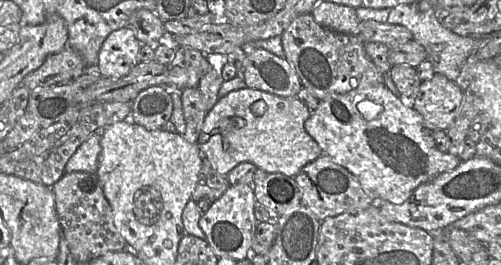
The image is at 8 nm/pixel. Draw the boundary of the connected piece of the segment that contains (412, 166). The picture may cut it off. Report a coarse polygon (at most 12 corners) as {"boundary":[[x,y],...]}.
{"boundary":[[384,84],[320,100],[305,130],[379,201],[454,170]]}

